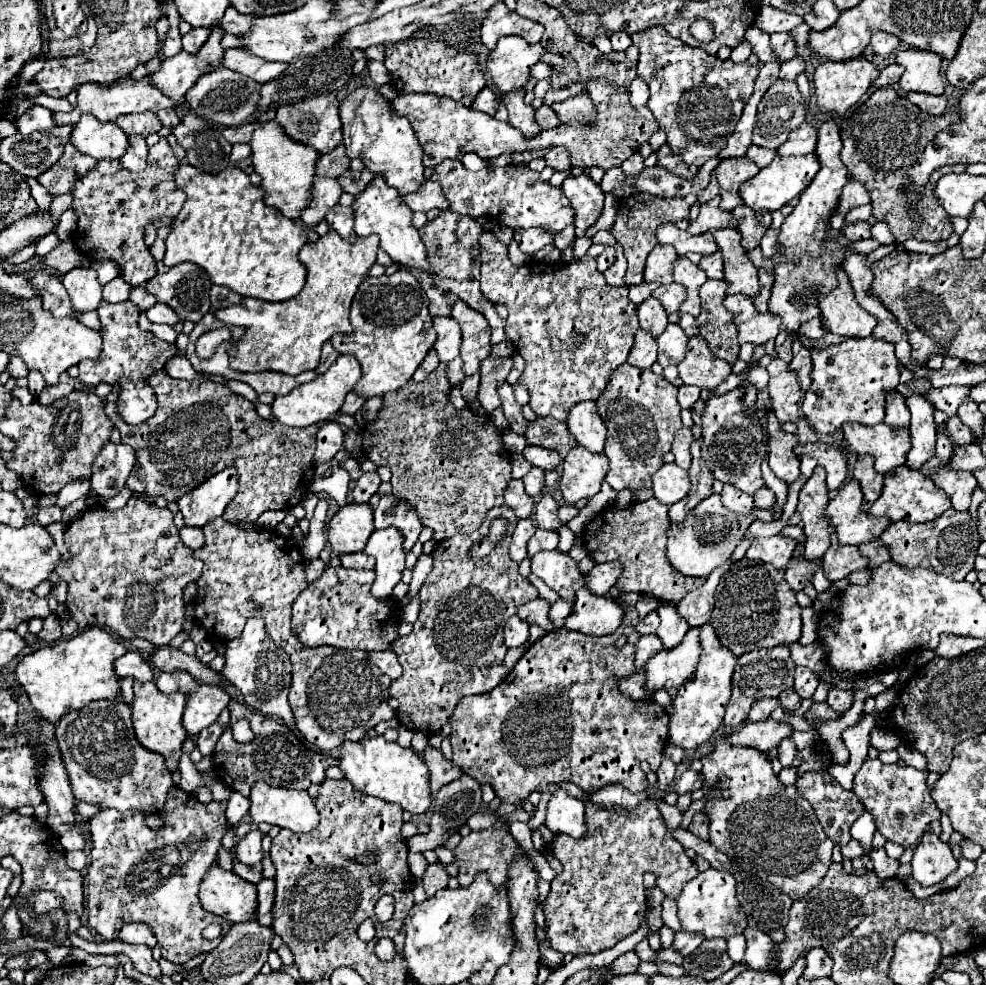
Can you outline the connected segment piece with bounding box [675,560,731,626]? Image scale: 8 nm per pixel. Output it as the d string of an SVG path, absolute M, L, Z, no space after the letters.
M726 560L706 578L705 584L699 590L689 592L681 602L675 604L675 610L691 624L691 626L703 626L709 622L711 606L713 606L713 592L719 584L721 576L731 567L731 560Z

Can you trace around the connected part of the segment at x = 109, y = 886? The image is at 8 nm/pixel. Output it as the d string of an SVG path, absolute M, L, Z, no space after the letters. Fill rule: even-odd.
M173 786L167 794L167 802L159 814L153 814L163 820L163 826L153 830L145 824L147 814L139 814L137 810L127 810L127 812L117 812L117 810L99 810L91 818L85 820L87 830L89 830L89 856L91 862L87 866L87 920L89 928L93 928L103 940L115 940L121 926L127 922L143 922L147 924L155 938L157 944L163 952L165 960L171 960L175 964L185 964L197 954L209 954L213 948L219 946L227 930L231 930L233 922L227 922L221 916L215 916L207 910L203 910L199 902L199 886L203 882L203 876L215 864L217 852L221 846L221 840L225 832L231 828L229 820L225 816L227 802L211 802L211 804L201 804L195 794L181 790L179 786ZM211 922L221 924L223 932L215 940L205 940L201 936L203 928Z

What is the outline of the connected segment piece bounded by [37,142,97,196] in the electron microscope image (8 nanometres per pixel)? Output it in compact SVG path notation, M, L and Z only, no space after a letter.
M67 142L63 156L59 162L55 162L49 170L43 172L43 176L37 176L37 182L49 190L51 196L59 196L71 190L71 186L89 170L95 168L95 158L83 156L75 150L71 142Z

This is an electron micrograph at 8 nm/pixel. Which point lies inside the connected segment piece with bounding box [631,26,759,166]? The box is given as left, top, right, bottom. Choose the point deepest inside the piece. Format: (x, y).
(697, 99)

